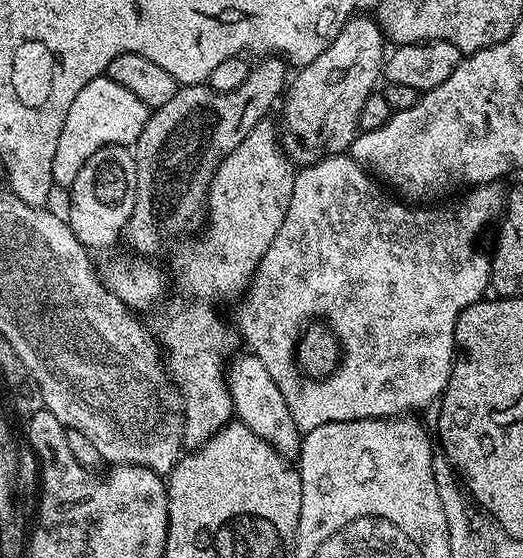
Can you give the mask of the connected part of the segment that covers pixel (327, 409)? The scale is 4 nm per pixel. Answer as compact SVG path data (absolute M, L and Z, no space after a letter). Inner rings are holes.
M348 153L324 157L315 163L307 163L295 174L292 185L292 201L288 201L288 213L284 213L284 225L280 225L280 233L276 233L276 241L272 241L272 245L268 245L268 253L264 253L254 274L254 280L246 288L244 298L237 304L239 307L236 330L245 350L264 364L264 369L268 369L272 381L276 381L276 389L280 389L280 393L284 393L284 401L288 401L288 413L292 413L292 421L296 421L299 431L305 433L320 425L328 425L336 421L393 419L407 413L418 413L421 407L428 406L430 402L433 404L446 390L450 380L450 371L454 368L456 358L454 345L456 321L460 317L460 313L464 313L464 309L468 309L468 305L479 303L490 287L491 256L487 252L485 255L478 248L477 239L481 237L482 230L490 222L493 224L504 210L504 191L501 191L498 186L497 182L480 183L471 186L467 190L470 192L460 196L455 203L450 203L447 207L434 207L438 205L407 205L405 202L391 197L371 178L366 168L357 163ZM311 321L321 321L329 327L338 339L338 346L341 348L341 360L338 366L326 378L319 378L317 381L307 378L299 370L298 362L295 359L299 336Z

